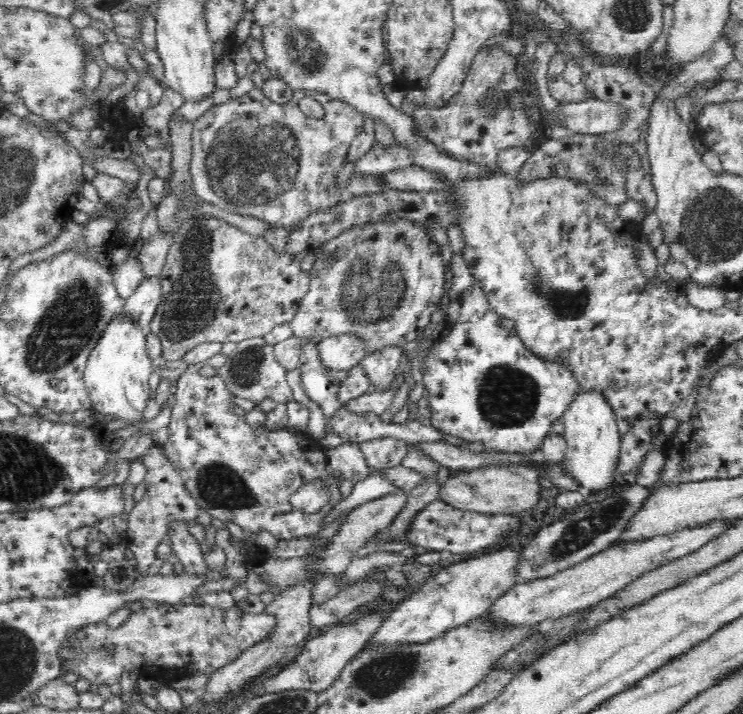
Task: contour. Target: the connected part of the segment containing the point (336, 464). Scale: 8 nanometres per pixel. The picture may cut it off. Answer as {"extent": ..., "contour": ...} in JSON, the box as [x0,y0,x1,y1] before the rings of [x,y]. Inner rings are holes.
{"extent":[326,443,370,484],"contour":[[[357,443],[340,444],[337,448],[326,449],[327,465],[341,474],[341,478],[352,484],[362,482],[370,476],[370,468]]]}

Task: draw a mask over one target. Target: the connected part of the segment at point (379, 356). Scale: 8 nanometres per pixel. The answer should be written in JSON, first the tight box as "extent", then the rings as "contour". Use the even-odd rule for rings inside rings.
{"extent":[359,346,402,388],"contour":[[[388,346],[380,352],[366,355],[359,364],[374,388],[390,388],[396,383],[400,360],[402,348]]]}

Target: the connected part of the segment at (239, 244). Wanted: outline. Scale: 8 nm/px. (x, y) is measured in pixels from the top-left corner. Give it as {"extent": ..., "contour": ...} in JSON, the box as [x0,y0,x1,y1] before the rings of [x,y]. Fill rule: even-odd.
{"extent":[150,215,309,361],"contour":[[[194,215],[189,219],[184,219],[177,231],[171,235],[171,245],[168,254],[165,256],[164,268],[159,276],[161,282],[161,303],[158,305],[156,314],[151,322],[150,330],[156,333],[163,348],[163,356],[166,361],[178,361],[185,355],[185,352],[192,350],[195,346],[207,342],[238,342],[250,337],[266,336],[274,327],[280,324],[289,324],[297,309],[297,304],[307,291],[309,283],[309,273],[302,270],[301,261],[296,256],[290,256],[287,251],[278,252],[268,243],[263,235],[253,236],[247,232],[232,226],[222,219],[213,215]]]}

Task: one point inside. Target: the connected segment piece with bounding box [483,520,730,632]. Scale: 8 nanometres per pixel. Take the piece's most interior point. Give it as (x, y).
(527, 605)

